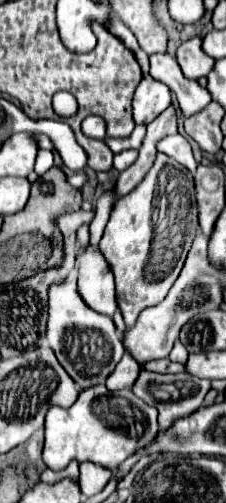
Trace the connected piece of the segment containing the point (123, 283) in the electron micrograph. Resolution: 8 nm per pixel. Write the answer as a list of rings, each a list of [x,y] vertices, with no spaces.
[[[158,152],[154,166],[144,176],[144,180],[130,192],[130,196],[118,200],[118,204],[112,208],[110,220],[106,224],[106,230],[104,230],[104,236],[100,242],[100,252],[106,258],[106,262],[110,264],[110,270],[112,270],[114,280],[116,280],[116,298],[118,298],[118,306],[120,306],[120,312],[122,312],[128,328],[132,328],[136,324],[138,314],[144,308],[156,306],[166,298],[168,290],[172,288],[174,280],[180,274],[180,268],[174,268],[174,276],[168,276],[166,280],[146,278],[146,264],[150,260],[152,234],[154,234],[154,228],[152,228],[154,204],[152,204],[152,200],[156,198],[158,176],[166,166],[174,166],[174,160],[170,160],[170,156]]]

